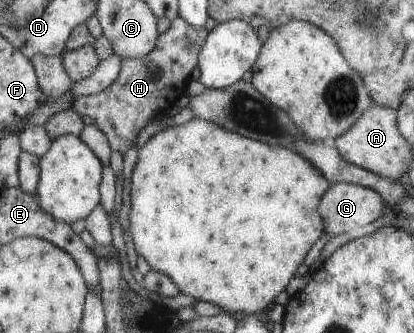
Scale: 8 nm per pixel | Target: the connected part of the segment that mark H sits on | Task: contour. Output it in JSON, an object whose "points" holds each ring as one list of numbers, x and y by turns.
{"points":[[178,16,160,35,152,52,142,58,121,59,119,75,111,84,95,95,73,98,70,107,81,117,86,115,93,119,106,137,110,149,123,155,125,150,131,148,135,134,149,122,155,112,161,114,161,110,167,110,173,100,183,100,185,87,191,71,197,65,200,49,207,36,204,27,193,30]]}

